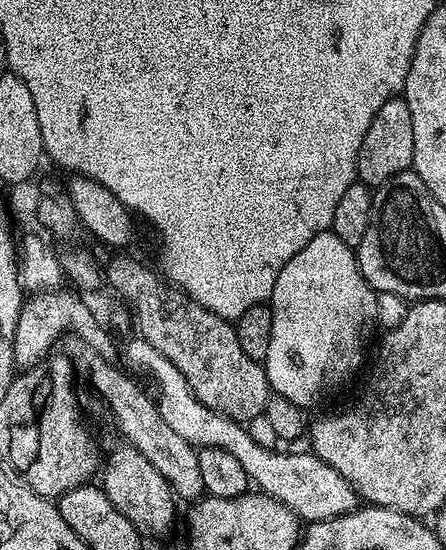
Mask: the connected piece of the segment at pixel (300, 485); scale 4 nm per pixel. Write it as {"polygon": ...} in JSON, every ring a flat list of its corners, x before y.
{"polygon":[[133,336,122,346,122,358,134,369,152,377,156,385,154,397,162,412,162,420,166,420,166,424,170,424,170,428,174,428,182,440,197,448,213,446,230,452,230,456,235,456,238,464,246,468,249,479,259,493,269,494,274,500,286,504,305,523,330,520,357,509,358,495,346,476,334,472,330,464,314,453,283,454,280,448,258,444,258,440,250,436,247,425,222,416,198,401,190,384,186,384,186,376,182,376,182,372,178,372,178,368,174,368,174,364,170,364,170,360,158,352,158,348,150,348,144,338]]}

